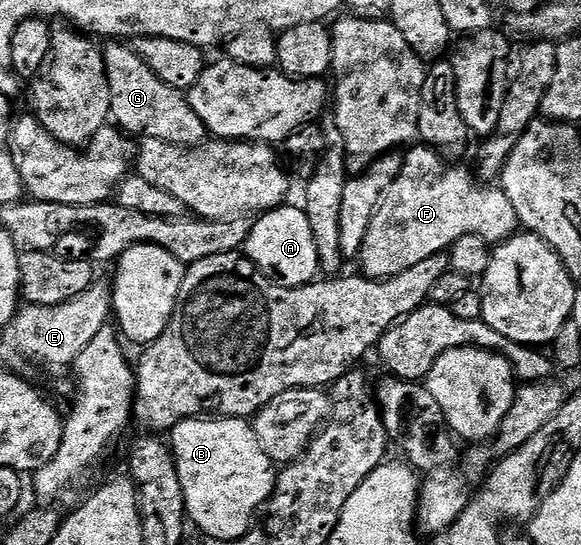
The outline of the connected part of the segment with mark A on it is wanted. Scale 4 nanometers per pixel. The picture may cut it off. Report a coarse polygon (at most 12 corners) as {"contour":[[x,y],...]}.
{"contour":[[292,203],[251,222],[242,249],[287,289],[321,272],[310,221]]}

